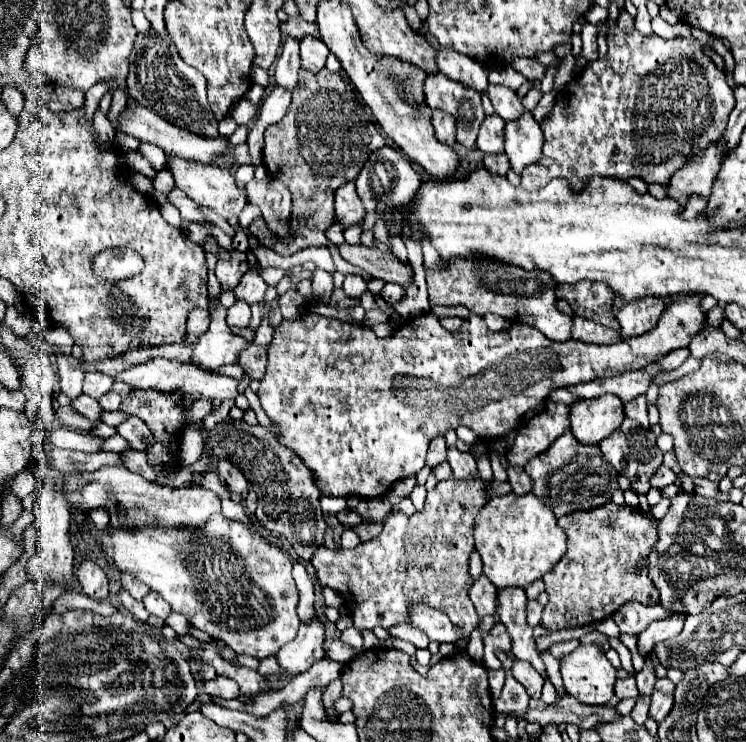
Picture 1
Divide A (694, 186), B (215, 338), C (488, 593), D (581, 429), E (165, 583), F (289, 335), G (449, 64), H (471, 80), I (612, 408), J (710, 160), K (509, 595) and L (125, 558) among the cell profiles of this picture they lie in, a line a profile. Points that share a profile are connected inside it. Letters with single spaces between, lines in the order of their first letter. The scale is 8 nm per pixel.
A J
B
C
D I
E L
F
G H
K

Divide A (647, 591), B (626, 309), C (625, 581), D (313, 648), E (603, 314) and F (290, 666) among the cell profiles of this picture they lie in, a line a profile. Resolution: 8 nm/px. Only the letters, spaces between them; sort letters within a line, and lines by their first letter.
A C
B
D F
E

